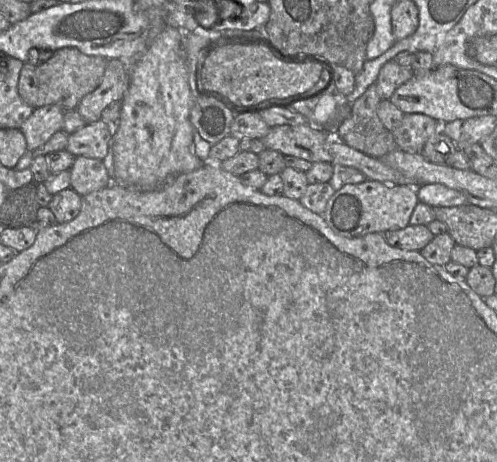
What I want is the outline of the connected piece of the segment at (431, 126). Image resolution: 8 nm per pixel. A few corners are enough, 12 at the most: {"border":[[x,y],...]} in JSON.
{"border":[[405,114],[392,130],[397,149],[421,153],[441,124]]}

